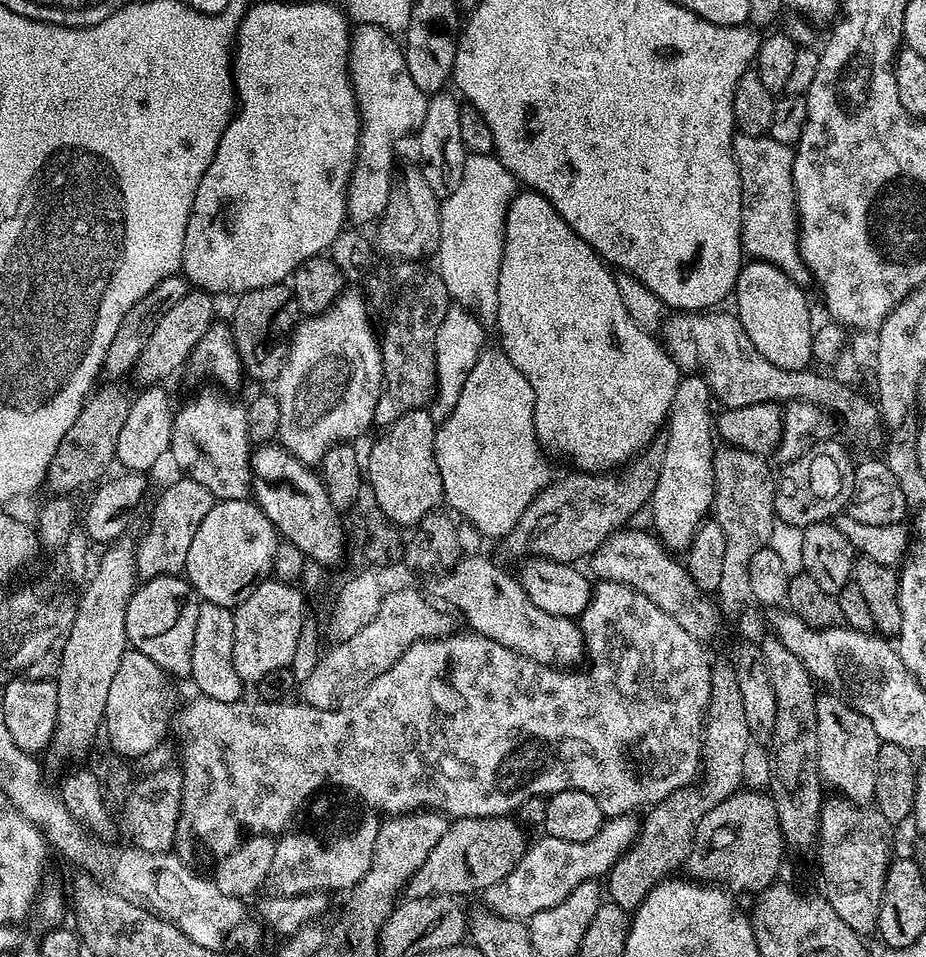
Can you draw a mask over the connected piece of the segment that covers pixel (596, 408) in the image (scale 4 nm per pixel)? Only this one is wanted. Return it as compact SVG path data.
M531 190L517 191L515 198L510 202L508 213L506 214L506 226L504 227L504 253L502 254L502 266L498 274L498 314L494 321L495 327L500 327L499 347L504 349L504 353L522 370L522 374L534 386L534 426L536 427L536 437L540 440L540 447L545 453L553 457L561 456L564 460L569 460L573 469L581 472L593 474L604 474L615 464L627 465L628 461L641 455L644 449L657 439L656 432L665 427L668 414L671 410L671 403L674 401L675 388L679 386L682 379L681 369L677 368L672 361L667 348L653 333L643 332L630 318L626 306L622 302L622 294L616 285L616 276L613 269L600 259L600 255L572 229L554 210L551 202Z

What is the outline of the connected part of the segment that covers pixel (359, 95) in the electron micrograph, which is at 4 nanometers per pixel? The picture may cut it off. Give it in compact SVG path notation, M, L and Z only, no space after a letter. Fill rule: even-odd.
M359 24L351 33L348 48L348 73L351 74L352 89L355 91L355 100L359 106L361 130L359 148L356 151L355 165L352 167L351 178L347 188L348 217L353 225L373 225L377 223L385 212L389 202L390 192L394 187L392 180L392 166L394 164L394 150L396 144L408 134L419 131L426 118L429 97L419 90L410 78L403 49L394 42L395 37L384 28L373 24Z

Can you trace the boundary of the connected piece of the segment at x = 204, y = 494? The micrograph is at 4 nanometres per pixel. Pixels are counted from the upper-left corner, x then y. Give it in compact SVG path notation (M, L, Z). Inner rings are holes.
M179 478L156 502L152 512L152 521L144 532L144 537L136 544L136 575L141 581L155 576L174 576L183 573L186 566L186 554L190 554L190 542L202 526L202 518L210 514L214 497L206 486L187 478Z

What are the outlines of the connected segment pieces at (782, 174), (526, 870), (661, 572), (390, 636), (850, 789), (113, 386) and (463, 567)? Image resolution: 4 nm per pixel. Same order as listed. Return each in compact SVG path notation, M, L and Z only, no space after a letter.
M740 134L733 139L732 153L742 178L740 243L745 253L752 260L765 260L778 266L796 284L807 285L811 272L800 256L800 222L792 185L793 145L774 142L768 135L748 137Z
M635 815L613 816L605 819L604 825L600 828L600 833L586 842L566 842L563 838L554 838L547 834L541 835L541 840L529 843L528 851L523 858L510 870L510 874L502 882L494 886L483 889L482 897L488 903L487 911L497 916L505 916L507 920L531 920L534 914L542 910L550 910L550 906L558 906L574 890L574 886L582 886L582 882L587 880L599 881L607 877L608 871L616 865L618 858L625 852L637 836L640 835L641 821Z
M631 528L620 529L617 533L608 536L594 554L594 566L599 579L614 581L616 584L624 584L640 592L644 597L654 602L664 613L676 612L676 568L683 563L671 556L671 553L657 540L655 535Z
M412 588L389 591L371 622L366 622L366 626L362 626L354 638L333 643L333 648L321 655L313 673L299 685L298 692L304 695L301 696L303 703L320 711L352 704L368 689L370 682L386 674L386 670L390 670L390 666L394 666L394 662L398 662L398 658L402 658L402 654L406 654L414 642L449 635L453 631L451 619L453 617L443 607L437 606L431 599L423 600Z
M835 691L816 697L816 721L818 722L818 762L820 778L833 793L845 800L853 800L856 804L871 805L876 798L876 779L878 778L878 750L882 741L874 730L870 718L866 718L843 695L835 696Z
M104 382L85 399L79 409L78 418L68 426L66 438L57 448L48 467L46 487L52 494L72 494L75 488L84 488L87 484L95 485L105 479L108 467L113 467L118 446L118 434L126 423L126 414L132 400L124 393L124 384Z
M484 554L464 556L453 568L433 580L436 581L432 584L431 599L447 606L457 617L460 615L475 635L490 638L539 664L565 670L585 659L584 636L579 623L570 616L555 616L546 614L546 610L538 610L519 579L513 573L511 576L503 572Z

